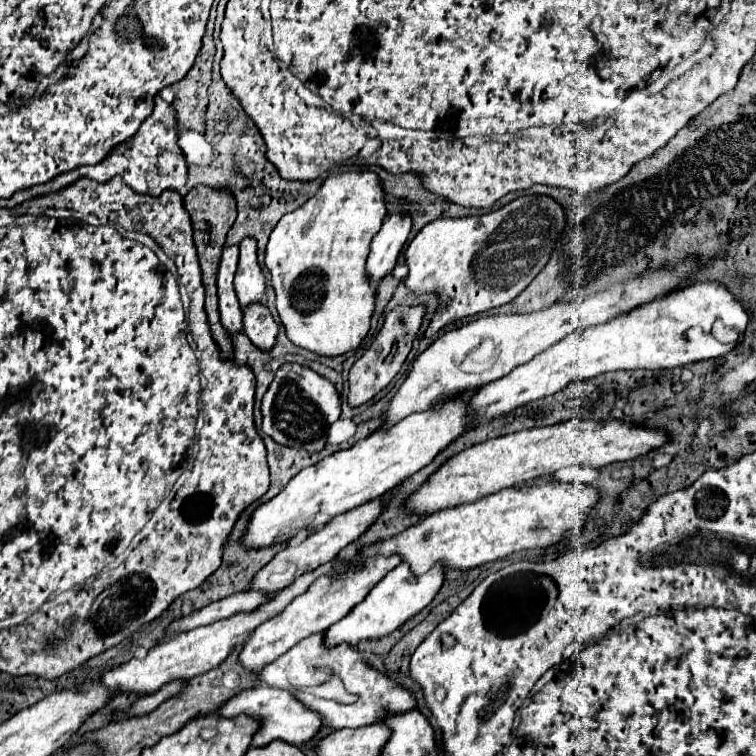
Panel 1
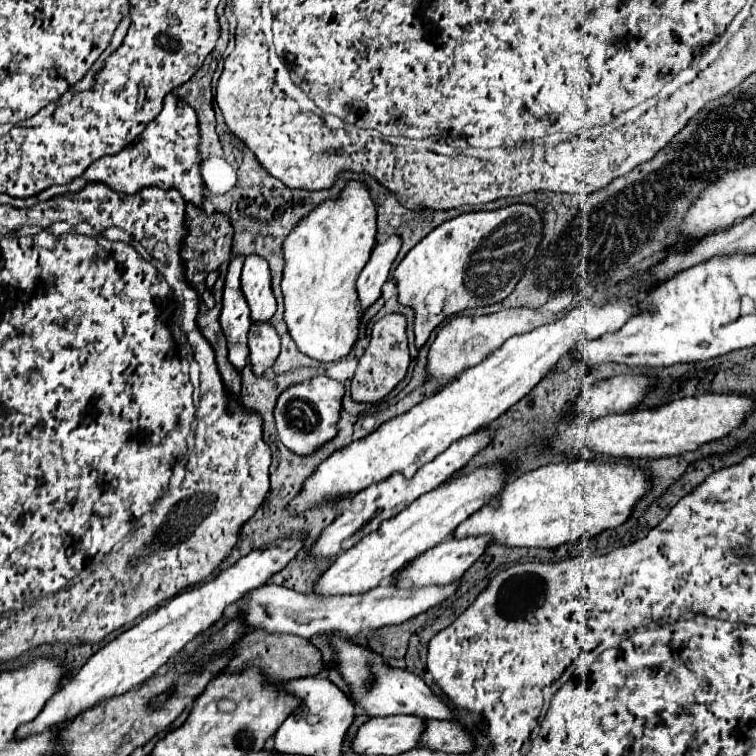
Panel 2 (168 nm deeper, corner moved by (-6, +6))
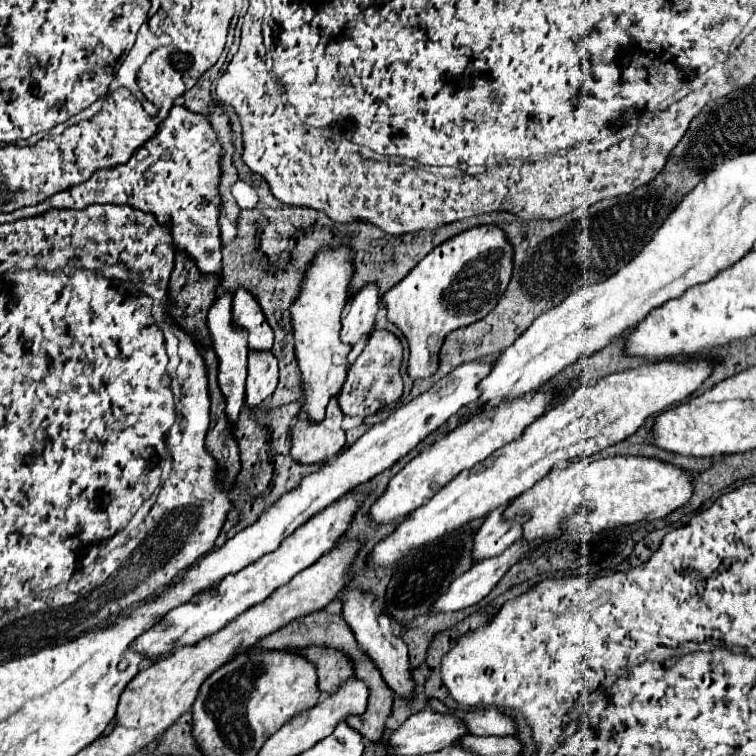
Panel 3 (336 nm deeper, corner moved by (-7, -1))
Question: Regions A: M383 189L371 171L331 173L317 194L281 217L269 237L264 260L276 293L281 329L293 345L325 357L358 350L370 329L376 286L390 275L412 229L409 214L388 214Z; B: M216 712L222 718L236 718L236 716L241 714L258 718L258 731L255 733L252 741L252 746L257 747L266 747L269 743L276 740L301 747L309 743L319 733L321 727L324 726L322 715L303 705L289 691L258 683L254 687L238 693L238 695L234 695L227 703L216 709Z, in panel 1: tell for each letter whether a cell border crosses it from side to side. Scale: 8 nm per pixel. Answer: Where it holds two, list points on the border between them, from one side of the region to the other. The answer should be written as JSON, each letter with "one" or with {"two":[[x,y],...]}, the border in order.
{"A":{"two":[[387,213],[382,220],[380,229],[371,239],[365,262],[367,278],[375,286]]},"B":"one"}

